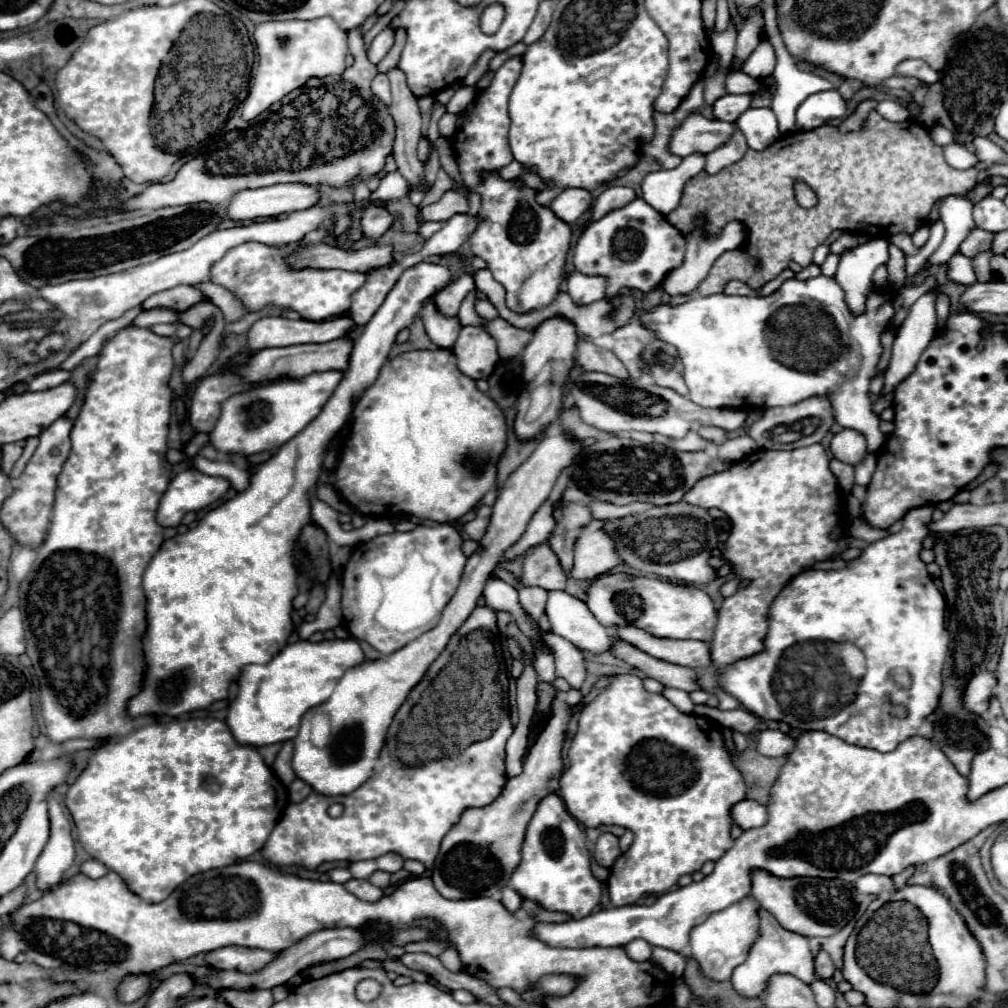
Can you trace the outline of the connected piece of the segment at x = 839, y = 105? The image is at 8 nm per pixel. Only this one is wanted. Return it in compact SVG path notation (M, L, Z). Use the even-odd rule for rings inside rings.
M836 89L820 91L802 101L802 105L796 109L796 129L816 129L826 119L842 117L846 111L846 101L838 95ZM808 113L812 113L812 123L808 121Z

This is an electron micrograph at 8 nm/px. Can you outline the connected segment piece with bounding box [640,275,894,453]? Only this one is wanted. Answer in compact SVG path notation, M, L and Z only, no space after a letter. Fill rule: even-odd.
M818 275L806 281L800 279L786 279L782 283L782 287L768 295L768 297L736 297L736 295L724 295L724 293L716 293L716 295L708 295L708 297L694 297L686 303L680 305L670 305L670 303L658 303L652 311L642 311L640 313L640 321L646 329L650 329L654 333L656 339L662 339L670 345L674 345L680 351L682 363L684 363L684 381L690 389L690 399L700 405L700 407L776 407L776 405L796 405L804 399L810 397L826 397L832 403L832 413L834 413L834 421L840 427L846 429L856 429L860 431L866 439L868 439L868 451L876 453L880 449L880 445L884 443L884 435L878 427L880 419L878 415L874 415L872 411L872 403L870 403L870 379L878 373L878 361L882 357L882 333L888 329L888 323L894 317L894 289L892 287L884 287L884 289L870 289L868 297L866 297L866 309L860 315L852 317L852 311L848 311L846 299L844 299L844 291L842 287L836 283L834 277L826 277L826 275Z

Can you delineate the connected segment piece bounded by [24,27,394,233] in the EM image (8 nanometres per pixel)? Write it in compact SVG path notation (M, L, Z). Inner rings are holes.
M360 27L358 29L352 29L352 31L348 31L348 45L350 45L350 53L354 55L354 65L352 67L348 67L342 75L330 75L330 77L322 77L322 79L318 79L318 77L312 77L304 87L300 87L300 89L296 89L296 91L292 91L292 93L288 93L282 101L278 101L278 103L274 103L268 111L264 111L264 113L260 113L254 121L250 121L250 127L248 129L244 129L244 131L240 131L240 129L236 129L236 131L230 131L230 133L226 133L224 137L220 137L216 143L212 143L212 147L208 147L206 149L206 153L202 153L200 157L194 157L194 159L190 159L188 163L184 163L182 167L180 167L180 171L176 173L176 177L172 179L172 181L168 181L168 183L150 183L142 193L138 193L138 195L134 195L134 197L130 197L130 199L126 199L126 201L120 201L118 205L112 205L112 207L108 207L108 209L96 209L94 213L90 213L90 215L86 215L86 217L70 217L70 215L60 215L60 213L56 213L56 215L52 215L52 219L44 219L44 221L32 221L30 225L26 225L24 229L28 231L28 233L32 233L32 231L36 231L36 229L40 229L42 225L72 225L72 223L80 223L80 221L84 221L84 219L88 219L88 217L102 217L102 215L120 215L120 213L140 213L140 211L152 211L152 209L158 209L158 207L170 207L170 205L188 205L188 203L202 203L202 201L206 201L206 203L224 203L224 199L228 199L228 195L232 195L232 191L242 191L242 189L256 189L256 187L268 187L268 185L276 185L276 183L304 183L304 185L328 185L328 187L334 187L334 189L338 189L338 187L348 187L348 185L356 185L358 181L368 181L370 177L374 177L374 175L378 175L382 169L384 169L384 165L386 165L386 157L392 153L392 145L394 145L394 121L392 121L392 115L390 115L390 111L388 111L388 107L380 101L380 99L376 99L376 95L370 91L370 81L376 77L376 73L378 73L378 69L376 69L376 65L372 65L370 61L368 61L368 57L366 57L366 51L364 51L364 41L362 41L362 33L360 33Z

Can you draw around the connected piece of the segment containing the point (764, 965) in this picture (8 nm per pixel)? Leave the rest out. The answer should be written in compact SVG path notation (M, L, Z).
M758 909L758 919L760 919L758 937L752 943L752 949L746 961L738 965L732 973L732 985L736 987L736 991L740 991L740 995L758 997L760 991L764 991L764 983L768 981L768 975L774 975L774 973L790 973L802 979L804 983L812 983L816 979L816 973L814 973L814 961L810 955L808 939L780 927L780 923L764 909Z

